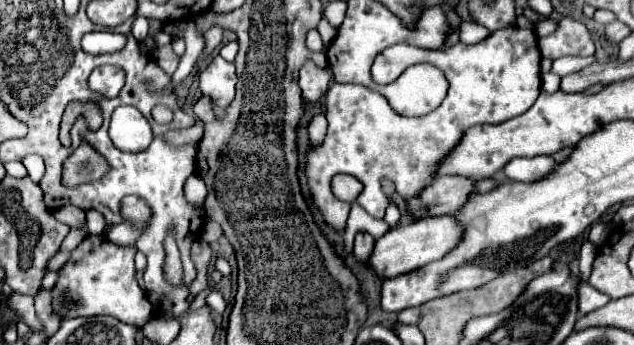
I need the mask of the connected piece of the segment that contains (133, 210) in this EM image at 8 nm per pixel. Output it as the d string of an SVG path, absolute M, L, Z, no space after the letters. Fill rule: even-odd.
M126 196L120 202L120 212L122 222L110 228L108 240L112 240L116 246L134 246L140 238L140 232L144 230L144 224L148 224L148 220L152 218L152 210L144 200Z

